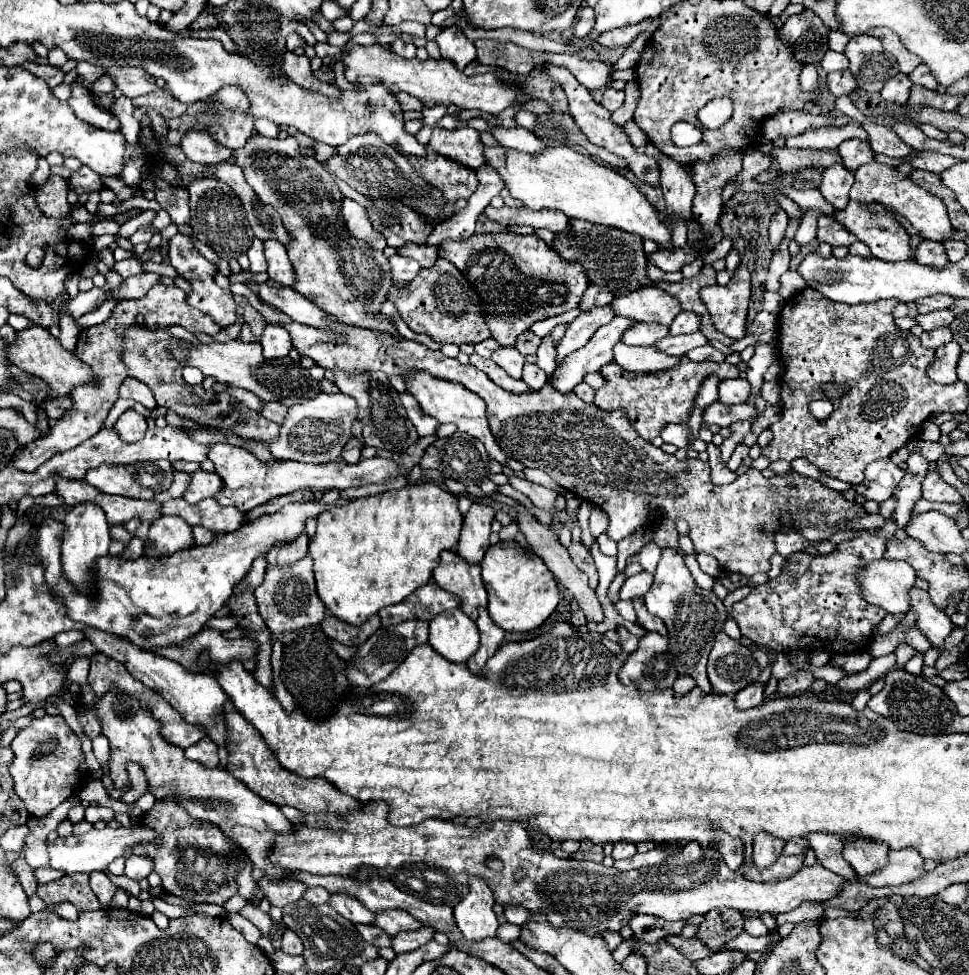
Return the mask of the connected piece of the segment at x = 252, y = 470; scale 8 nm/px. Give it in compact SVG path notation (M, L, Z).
M423 437L423 439L419 439L415 445L411 445L403 453L403 461L401 463L393 463L393 461L381 459L381 457L371 457L371 459L359 461L355 465L349 465L345 461L321 463L321 465L313 465L313 463L291 463L291 461L263 463L263 461L257 461L255 455L251 455L249 451L243 451L241 447L227 445L227 443L215 443L215 445L211 445L207 457L215 463L215 473L223 481L223 489L219 493L215 493L215 501L219 505L239 507L239 511L247 513L253 507L263 505L263 503L267 503L273 497L287 495L287 493L293 493L297 489L329 491L329 489L349 489L349 487L361 487L361 485L371 485L371 483L383 483L387 477L403 475L405 471L409 471L411 467L415 467L417 461L421 459L423 451L435 439L437 437Z

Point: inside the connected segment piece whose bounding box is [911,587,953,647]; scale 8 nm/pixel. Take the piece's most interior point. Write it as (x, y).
(934, 623)

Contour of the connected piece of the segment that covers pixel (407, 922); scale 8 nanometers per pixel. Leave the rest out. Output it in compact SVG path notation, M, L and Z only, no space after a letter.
M399 909L379 911L375 915L375 925L389 935L395 935L401 931L419 931L423 927L415 917L407 915L405 911L399 911Z

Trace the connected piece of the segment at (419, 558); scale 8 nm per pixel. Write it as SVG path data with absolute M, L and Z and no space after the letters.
M421 483L421 485L407 485L403 489L391 489L379 495L371 495L371 497L363 497L363 499L355 499L351 503L347 503L347 507L333 507L331 511L325 511L323 515L319 515L317 519L317 533L315 537L309 539L309 555L313 559L313 573L315 573L315 585L317 585L317 595L323 601L323 605L327 607L327 611L337 617L339 621L347 623L347 625L361 625L365 623L371 615L375 615L379 609L387 607L387 605L395 605L401 603L407 595L411 595L415 589L423 587L431 575L433 569L439 563L439 555L441 551L449 549L453 551L457 547L459 541L459 531L461 531L461 523L463 523L463 515L457 509L457 497L441 487L437 487L435 483Z

